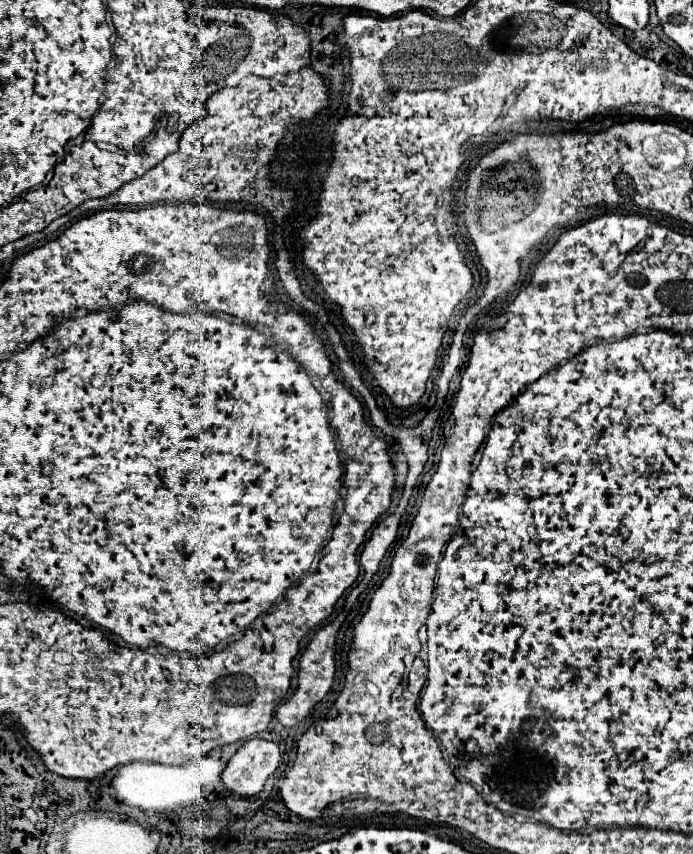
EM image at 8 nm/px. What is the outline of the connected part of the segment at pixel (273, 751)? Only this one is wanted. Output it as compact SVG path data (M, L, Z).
M251 738L227 762L221 774L223 786L237 796L255 796L277 770L279 760L281 752L275 742Z

